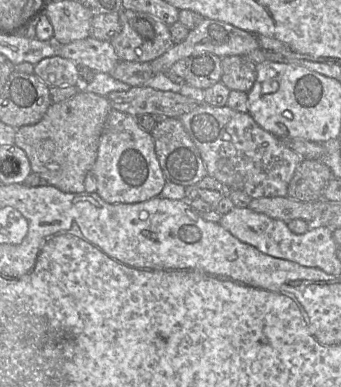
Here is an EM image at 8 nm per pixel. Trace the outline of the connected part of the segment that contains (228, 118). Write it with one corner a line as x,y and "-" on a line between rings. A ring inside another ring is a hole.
199,104
179,119
196,145
208,176
230,189
245,192
252,199
287,196
289,182
303,159
261,128
248,112

